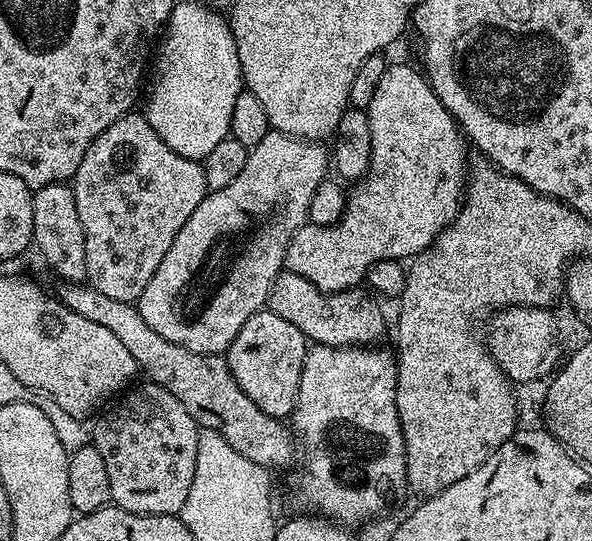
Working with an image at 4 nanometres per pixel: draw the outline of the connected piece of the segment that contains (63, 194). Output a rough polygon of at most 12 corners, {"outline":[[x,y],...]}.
{"outline":[[70,183],[34,189],[33,244],[69,284],[86,281]]}

